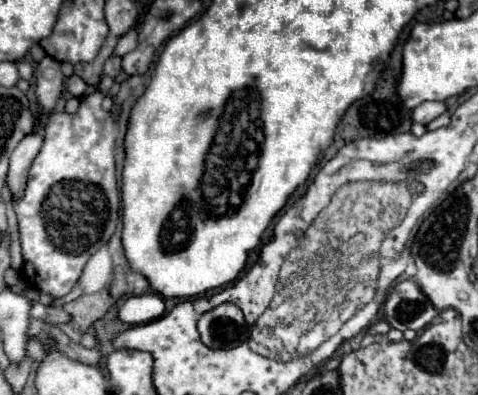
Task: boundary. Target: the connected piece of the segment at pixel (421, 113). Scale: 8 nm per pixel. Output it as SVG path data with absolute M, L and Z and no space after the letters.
M425 101L425 103L421 103L417 109L413 109L411 121L421 123L421 125L427 125L429 121L433 121L435 117L439 117L439 115L445 113L445 111L447 111L445 103L439 103L439 101Z

